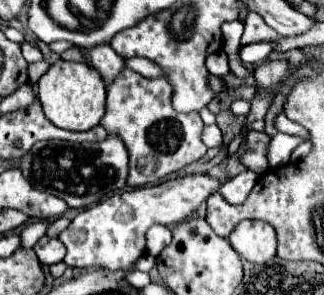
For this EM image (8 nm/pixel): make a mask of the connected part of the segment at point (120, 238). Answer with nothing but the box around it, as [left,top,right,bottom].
[58,171,256,269]

